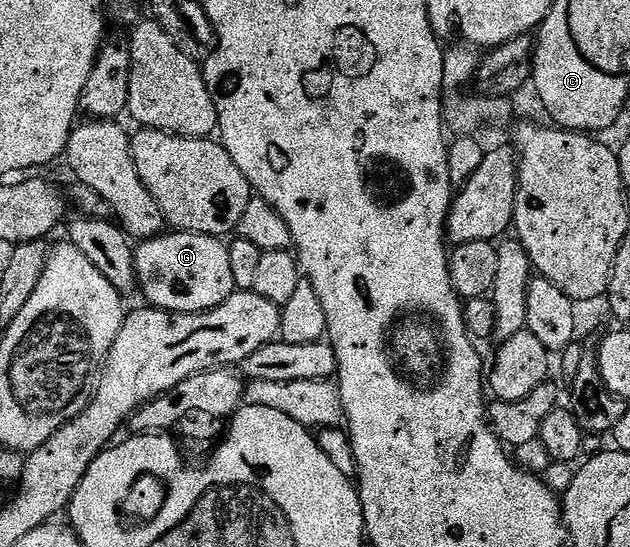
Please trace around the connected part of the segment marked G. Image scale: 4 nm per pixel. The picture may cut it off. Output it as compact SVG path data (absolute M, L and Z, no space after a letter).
M165 231L159 237L150 237L141 240L135 246L136 254L136 284L139 292L144 292L144 297L149 306L154 309L166 309L170 313L204 313L207 309L216 309L222 303L226 303L226 299L230 299L230 295L237 292L234 283L234 271L230 268L230 255L228 254L227 244L219 237L211 237L205 233L182 233L179 231Z

